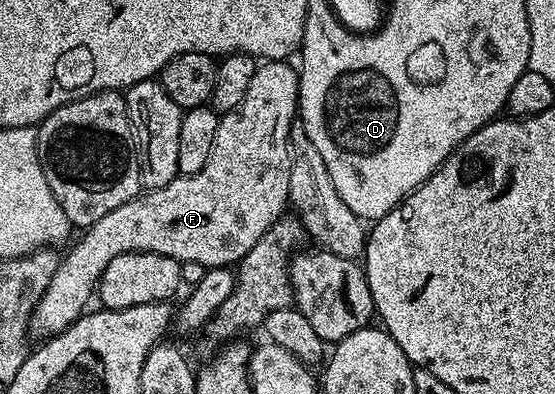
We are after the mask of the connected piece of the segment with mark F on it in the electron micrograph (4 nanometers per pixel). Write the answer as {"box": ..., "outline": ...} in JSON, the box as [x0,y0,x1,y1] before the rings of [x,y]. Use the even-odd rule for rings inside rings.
{"box":[30,60,298,339],"outline":[[[263,60],[255,68],[252,84],[244,99],[232,111],[221,114],[216,127],[216,139],[212,139],[212,151],[208,163],[199,173],[179,175],[159,189],[143,191],[128,203],[108,211],[104,219],[96,219],[85,230],[86,233],[59,260],[56,275],[36,303],[34,314],[30,316],[30,333],[38,339],[46,339],[55,333],[62,333],[83,313],[86,305],[95,296],[98,281],[104,267],[116,259],[116,255],[125,253],[159,253],[168,255],[173,261],[191,260],[202,263],[211,269],[237,266],[256,243],[287,212],[290,196],[288,179],[290,178],[290,126],[295,124],[298,111],[298,69],[290,66],[289,60]]]}

